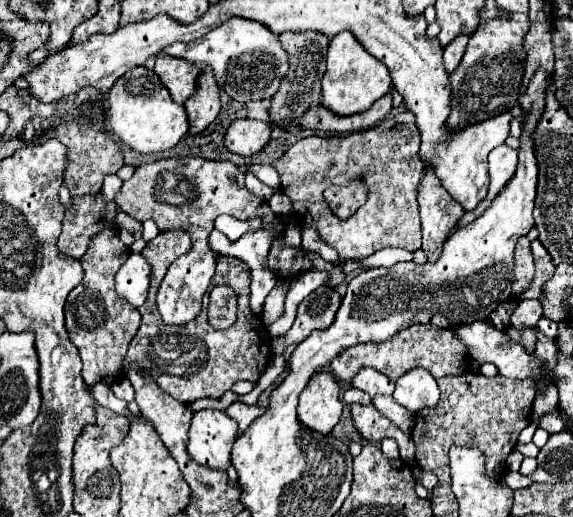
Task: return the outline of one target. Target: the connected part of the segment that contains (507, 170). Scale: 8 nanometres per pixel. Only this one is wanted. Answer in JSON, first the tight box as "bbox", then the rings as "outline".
{"bbox":[454,144,518,232],"outline":[[[506,144],[494,148],[488,156],[488,164],[490,164],[490,190],[486,200],[482,200],[482,204],[478,204],[478,208],[474,208],[474,212],[464,212],[462,220],[458,220],[458,224],[454,226],[454,232],[458,228],[464,228],[466,224],[474,222],[478,216],[482,216],[486,212],[486,208],[492,204],[494,196],[498,196],[498,192],[510,182],[510,176],[514,176],[514,168],[518,166],[518,152]]]}

